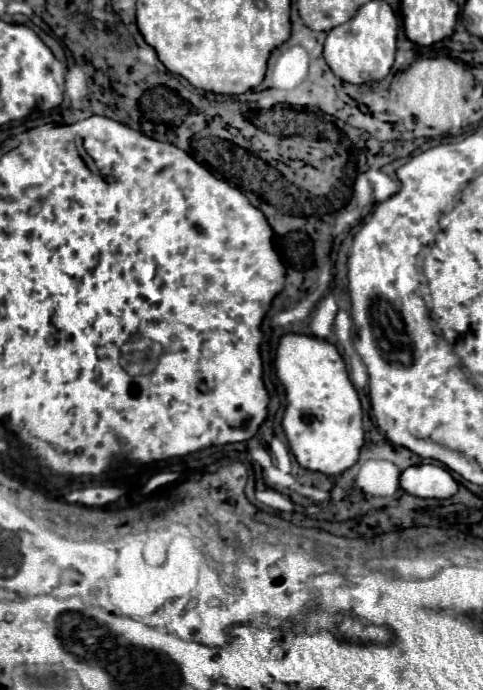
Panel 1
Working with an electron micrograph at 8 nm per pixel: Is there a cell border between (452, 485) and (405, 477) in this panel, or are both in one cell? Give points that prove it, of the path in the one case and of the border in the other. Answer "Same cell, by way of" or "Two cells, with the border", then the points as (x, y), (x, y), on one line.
Same cell, by way of (428, 478)

